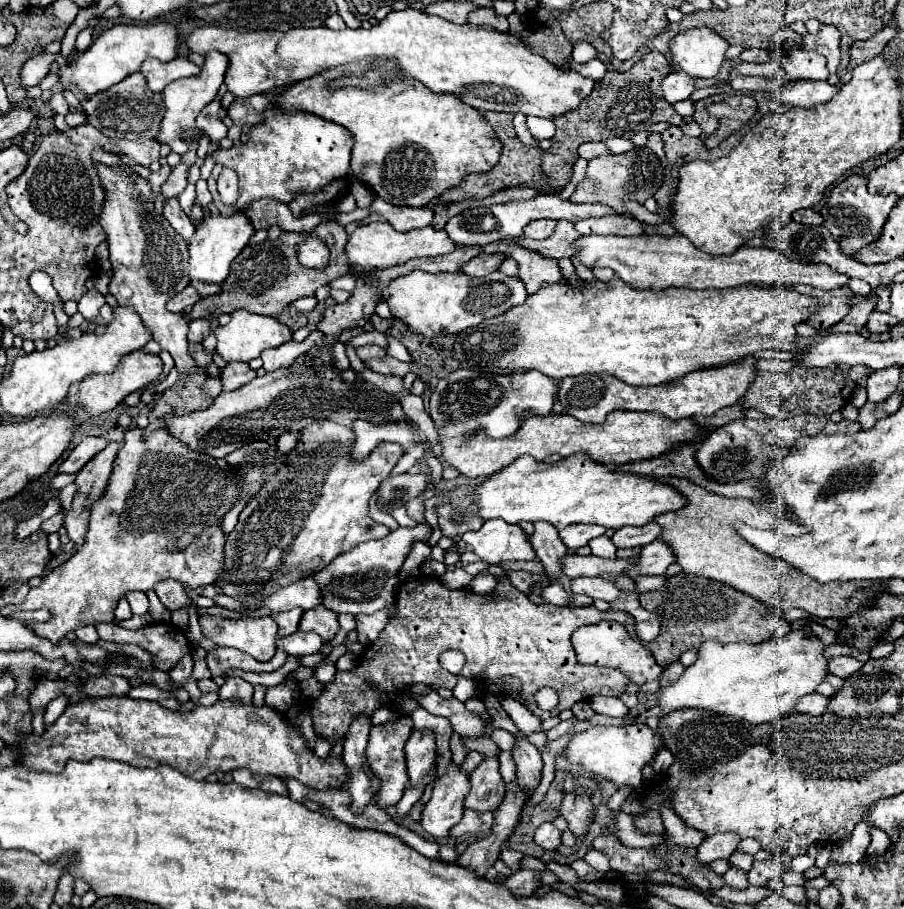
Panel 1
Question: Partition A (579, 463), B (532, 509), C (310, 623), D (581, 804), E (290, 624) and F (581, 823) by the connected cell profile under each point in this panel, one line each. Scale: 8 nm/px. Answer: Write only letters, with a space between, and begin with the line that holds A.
A B
C
D F
E

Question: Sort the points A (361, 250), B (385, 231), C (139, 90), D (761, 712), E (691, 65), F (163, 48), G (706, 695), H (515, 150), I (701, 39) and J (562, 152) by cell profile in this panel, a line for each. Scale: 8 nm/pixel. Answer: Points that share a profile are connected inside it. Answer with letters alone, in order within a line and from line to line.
A B
C
D G
E I
F
H
J

